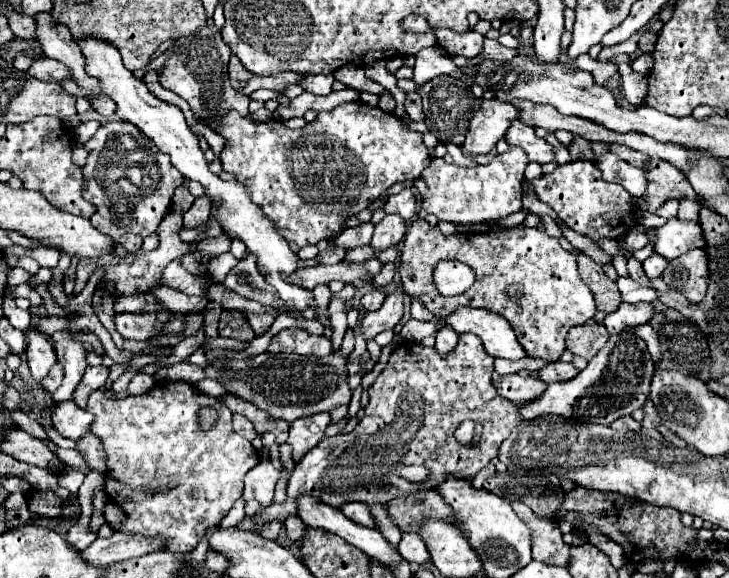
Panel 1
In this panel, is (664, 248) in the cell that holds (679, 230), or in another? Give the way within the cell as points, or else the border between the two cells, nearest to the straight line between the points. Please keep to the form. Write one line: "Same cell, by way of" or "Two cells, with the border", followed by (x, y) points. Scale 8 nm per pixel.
Same cell, by way of (667, 236)

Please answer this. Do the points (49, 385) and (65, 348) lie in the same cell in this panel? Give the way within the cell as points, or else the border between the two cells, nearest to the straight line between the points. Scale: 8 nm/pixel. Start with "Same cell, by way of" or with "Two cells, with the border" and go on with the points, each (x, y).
Two cells, with the border (52, 394), (59, 388), (59, 385), (61, 385), (64, 377), (63, 366), (61, 365), (61, 363), (57, 362)

